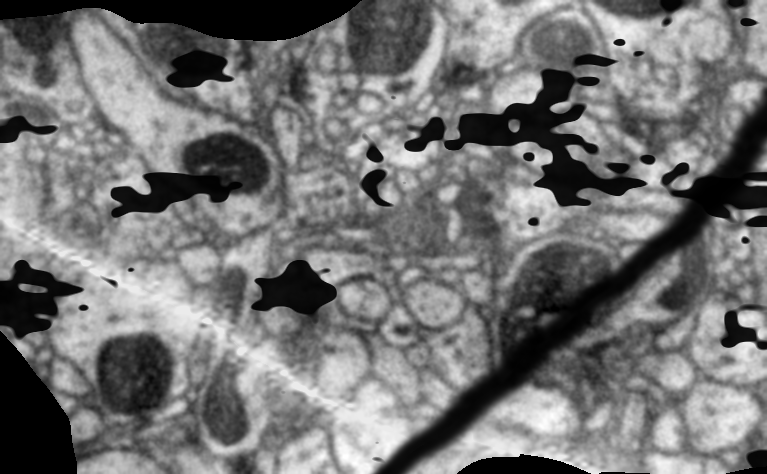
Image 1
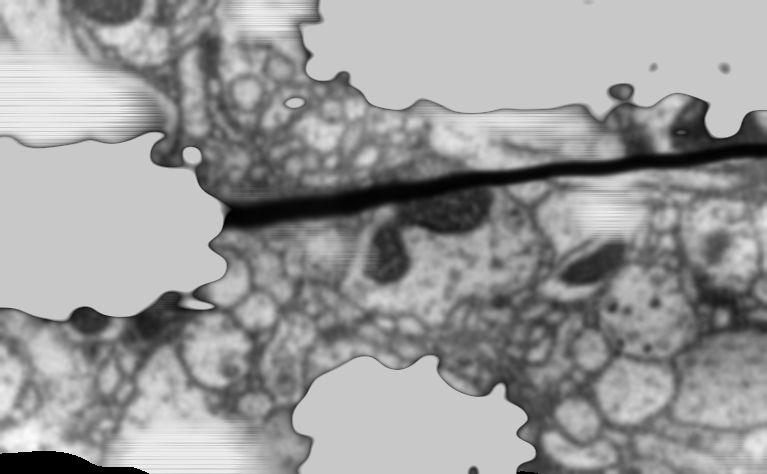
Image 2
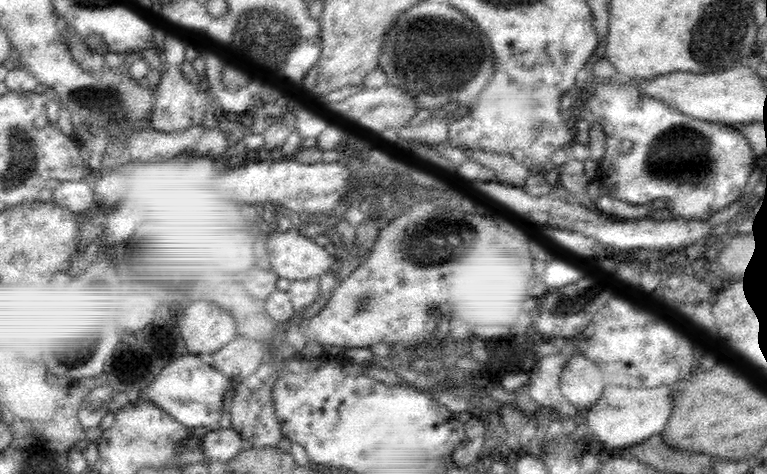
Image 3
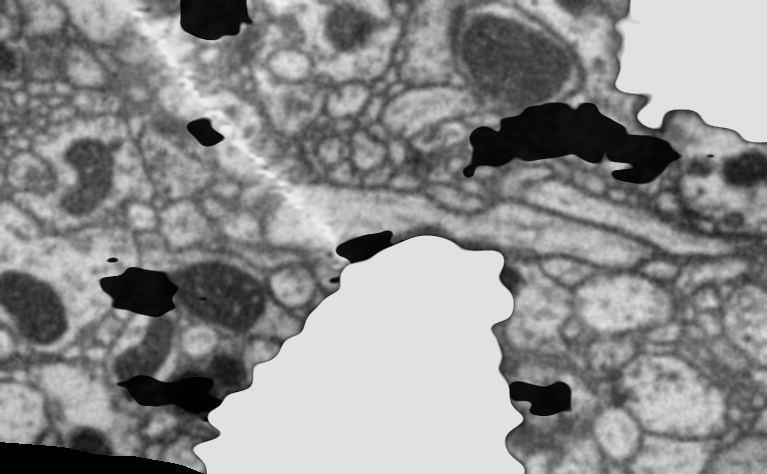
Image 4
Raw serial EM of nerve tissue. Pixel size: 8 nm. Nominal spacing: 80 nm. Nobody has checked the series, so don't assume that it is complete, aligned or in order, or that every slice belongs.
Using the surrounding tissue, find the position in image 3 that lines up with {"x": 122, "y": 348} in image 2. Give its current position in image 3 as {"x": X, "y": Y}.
{"x": 102, "y": 386}

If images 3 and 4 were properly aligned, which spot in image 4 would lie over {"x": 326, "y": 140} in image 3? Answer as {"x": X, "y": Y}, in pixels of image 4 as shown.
{"x": 378, "y": 168}

